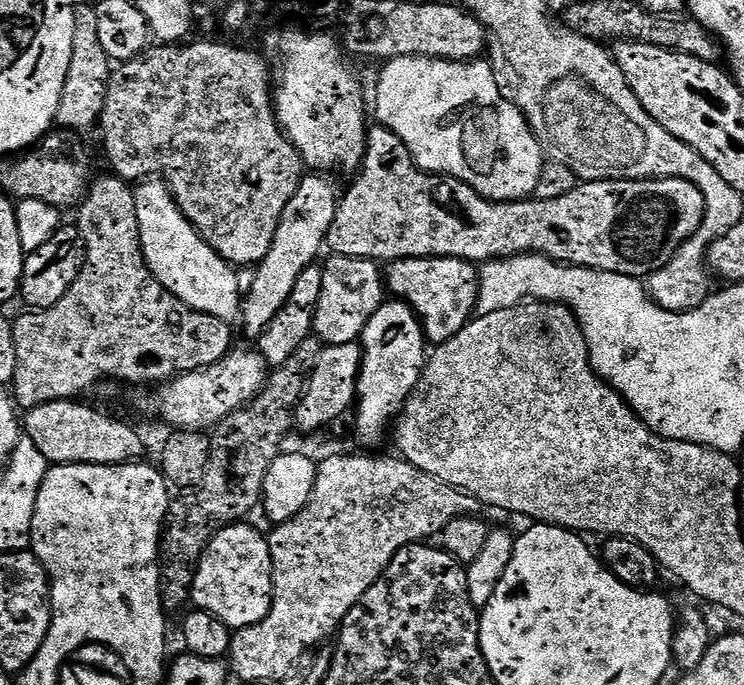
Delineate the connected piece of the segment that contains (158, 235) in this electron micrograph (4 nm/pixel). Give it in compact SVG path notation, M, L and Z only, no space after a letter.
M149 178L135 189L136 209L138 210L138 230L140 241L144 247L144 263L148 269L156 275L156 280L168 291L169 294L178 297L184 304L188 304L195 312L205 312L214 318L222 318L229 322L235 321L242 312L242 284L236 277L237 269L227 264L214 249L201 238L187 217L180 212L176 204L174 193L163 179Z

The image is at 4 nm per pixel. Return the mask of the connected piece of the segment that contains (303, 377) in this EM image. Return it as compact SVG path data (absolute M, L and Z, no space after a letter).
M311 336L282 367L275 369L268 378L267 383L261 388L251 402L239 408L234 414L228 415L221 424L216 425L210 439L210 462L204 475L204 481L197 488L185 491L171 501L168 505L168 518L164 521L164 531L160 538L160 597L164 603L164 611L183 613L189 607L192 599L192 587L196 571L200 565L204 551L208 549L208 543L224 528L231 524L239 524L252 512L252 507L261 503L264 494L264 479L266 470L270 470L270 462L280 455L285 447L284 435L293 431L297 407L304 396L304 388L308 378L316 368L324 346L319 337Z

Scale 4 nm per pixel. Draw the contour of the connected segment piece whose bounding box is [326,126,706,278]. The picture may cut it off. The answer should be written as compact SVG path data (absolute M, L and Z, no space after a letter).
M383 126L369 127L368 153L364 155L364 163L355 180L348 192L348 201L337 207L326 244L337 256L377 262L427 256L487 262L535 254L560 264L571 264L573 268L597 268L603 272L647 278L662 270L662 266L666 266L699 230L706 210L702 190L698 190L694 182L682 178L590 180L577 183L576 188L570 190L570 194L562 194L562 198L497 202L453 176L425 172L414 162L402 138Z

